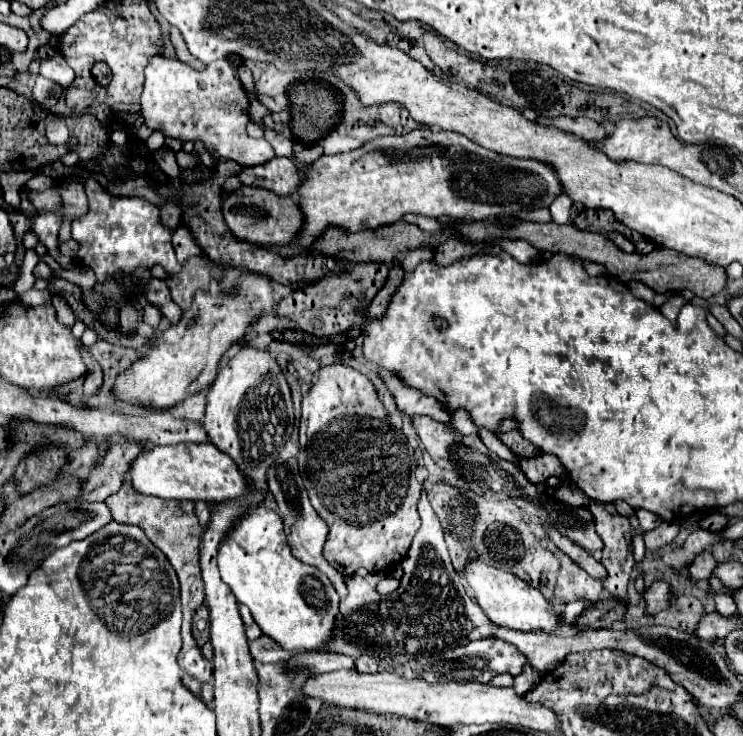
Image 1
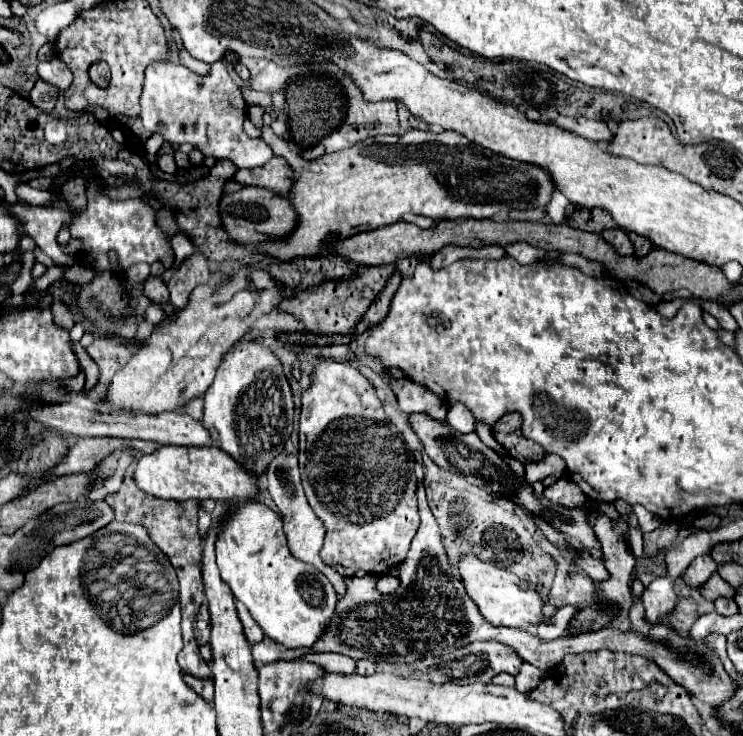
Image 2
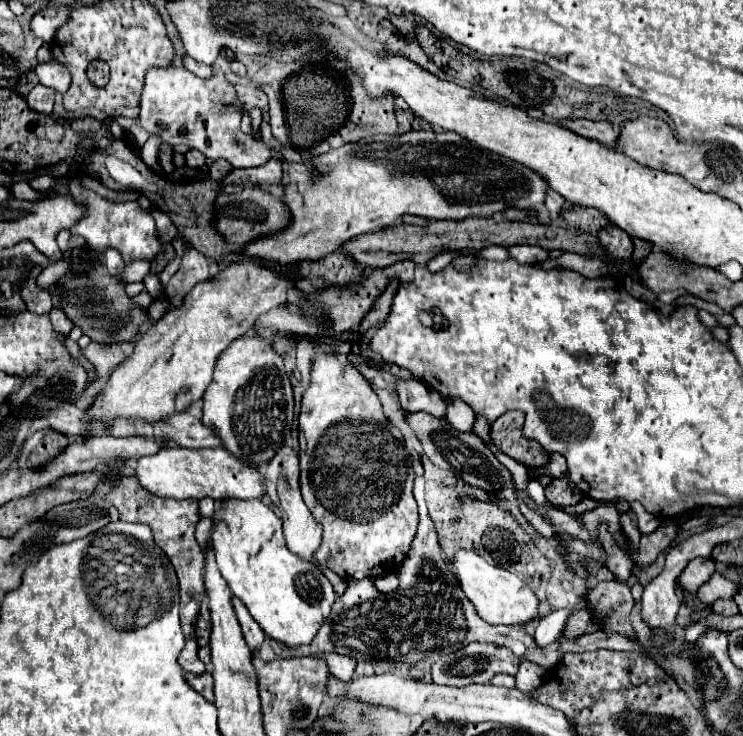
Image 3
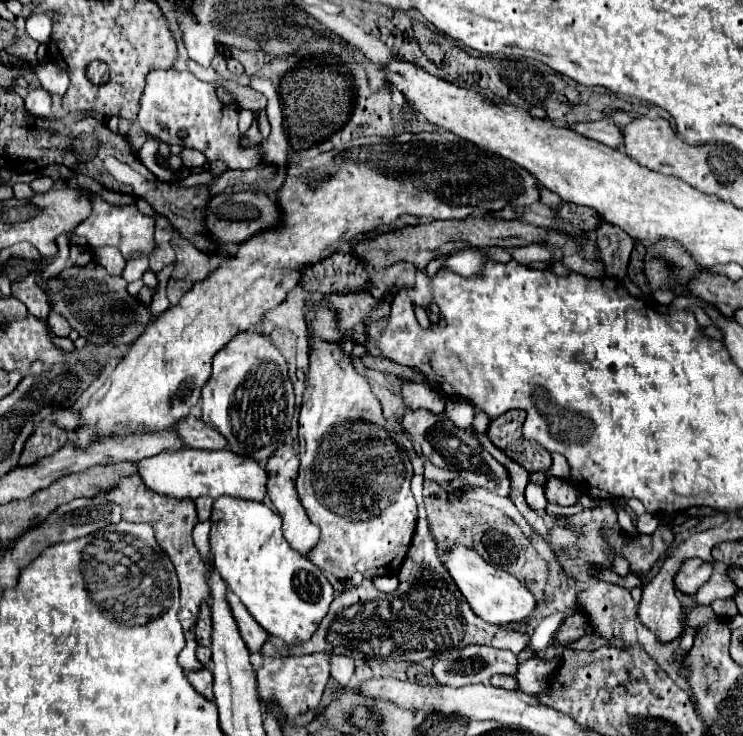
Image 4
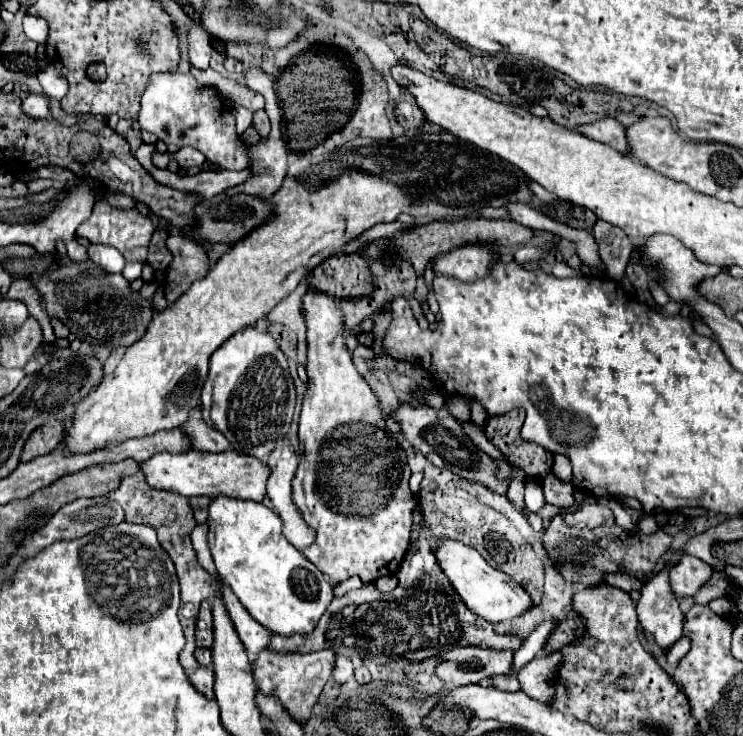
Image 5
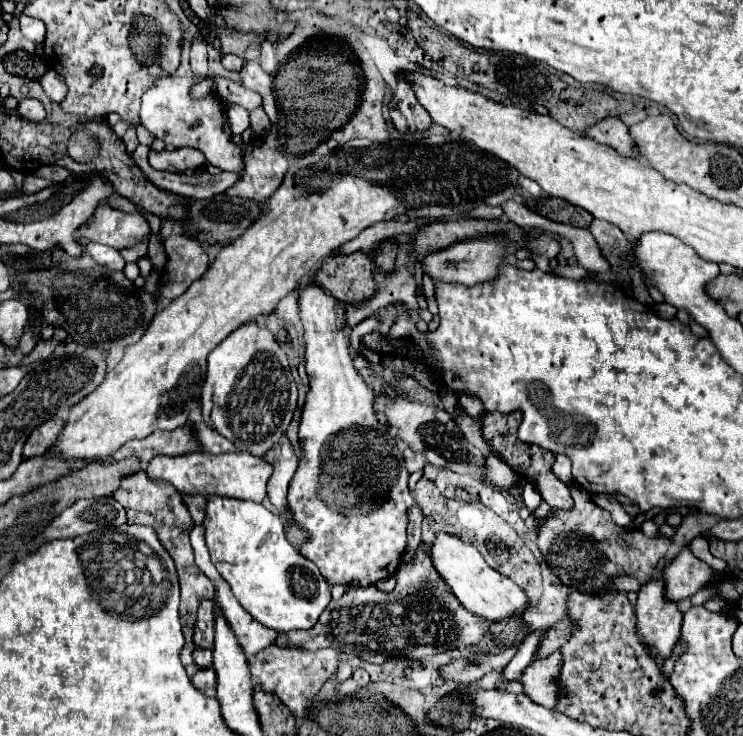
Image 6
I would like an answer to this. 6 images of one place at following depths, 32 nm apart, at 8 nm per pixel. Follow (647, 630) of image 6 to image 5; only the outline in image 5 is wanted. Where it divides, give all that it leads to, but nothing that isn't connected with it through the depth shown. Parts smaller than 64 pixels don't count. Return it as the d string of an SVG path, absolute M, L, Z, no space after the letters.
M668 564L660 574L642 586L636 612L640 630L650 634L662 652L668 652L674 642L682 638L684 614L678 608L678 600L670 592Z

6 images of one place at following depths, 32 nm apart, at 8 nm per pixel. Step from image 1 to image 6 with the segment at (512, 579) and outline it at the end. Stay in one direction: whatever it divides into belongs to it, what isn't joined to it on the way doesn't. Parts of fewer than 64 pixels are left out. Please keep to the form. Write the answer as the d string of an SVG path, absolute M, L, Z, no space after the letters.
M436 532L434 540L430 544L428 556L430 556L436 572L444 580L444 584L450 588L450 592L458 598L458 602L466 610L470 610L476 616L482 616L492 622L508 620L528 602L524 592L512 580L508 580L508 578L500 576L496 570L492 570L480 556L480 552L472 544L466 544L464 540L460 540L458 536L452 536L448 532Z

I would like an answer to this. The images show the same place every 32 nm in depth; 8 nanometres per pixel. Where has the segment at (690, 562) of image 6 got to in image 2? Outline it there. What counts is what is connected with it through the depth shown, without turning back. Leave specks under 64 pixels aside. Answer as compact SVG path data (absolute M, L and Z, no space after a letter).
M700 556L692 560L692 564L686 568L686 572L682 574L682 580L690 588L700 588L714 572L716 572L716 562L710 556Z

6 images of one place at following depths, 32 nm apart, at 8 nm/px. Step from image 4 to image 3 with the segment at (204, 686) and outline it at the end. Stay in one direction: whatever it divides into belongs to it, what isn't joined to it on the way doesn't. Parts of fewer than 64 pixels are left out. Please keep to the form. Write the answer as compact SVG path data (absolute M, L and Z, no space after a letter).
M204 672L204 674L186 674L188 684L202 694L208 702L214 702L214 692L212 692L212 674Z

